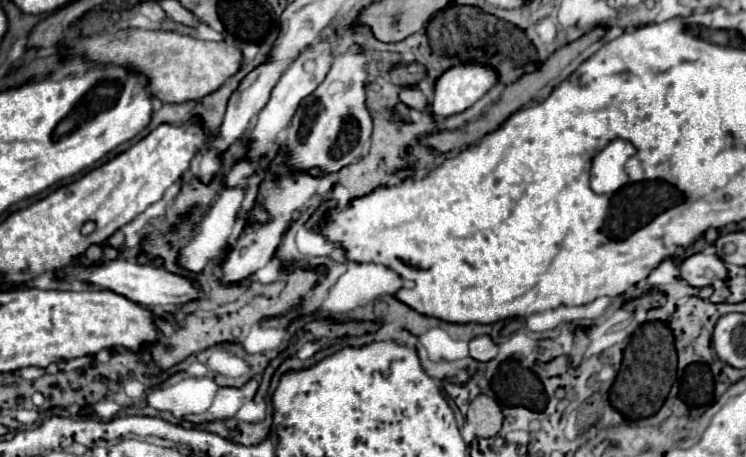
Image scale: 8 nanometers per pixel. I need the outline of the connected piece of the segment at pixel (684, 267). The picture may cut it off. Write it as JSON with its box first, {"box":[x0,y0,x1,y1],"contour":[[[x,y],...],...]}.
{"box":[679,250,727,286],"contour":[[[711,250],[693,254],[687,260],[683,260],[683,264],[679,266],[679,272],[681,272],[681,278],[691,286],[711,286],[713,280],[727,278],[727,266]]]}

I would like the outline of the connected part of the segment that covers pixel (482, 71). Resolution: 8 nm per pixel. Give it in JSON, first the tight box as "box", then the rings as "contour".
{"box":[431,64,497,118],"contour":[[[463,64],[447,70],[435,84],[431,110],[439,118],[459,114],[485,96],[497,82],[497,74],[489,66]]]}

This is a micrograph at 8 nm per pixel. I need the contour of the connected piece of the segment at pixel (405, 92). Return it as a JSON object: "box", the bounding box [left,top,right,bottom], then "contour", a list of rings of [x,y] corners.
{"box":[399,88,429,112],"contour":[[[401,88],[399,100],[401,100],[405,106],[409,106],[409,108],[413,108],[413,110],[417,110],[417,112],[425,112],[425,110],[429,108],[429,102],[427,102],[427,98],[421,96],[421,94],[423,94],[423,92],[421,92],[419,88]]]}

